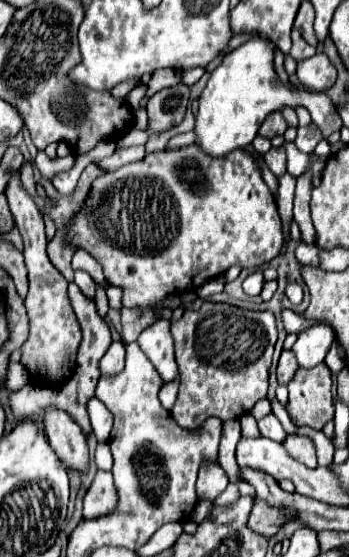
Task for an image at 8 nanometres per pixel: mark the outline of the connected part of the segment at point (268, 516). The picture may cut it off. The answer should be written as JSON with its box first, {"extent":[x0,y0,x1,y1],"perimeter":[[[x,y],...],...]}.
{"extent":[248,497,294,541],"perimeter":[[[256,497],[252,513],[248,517],[248,527],[270,541],[290,521],[294,521],[292,509],[276,509],[276,507],[264,505],[264,501]]]}

